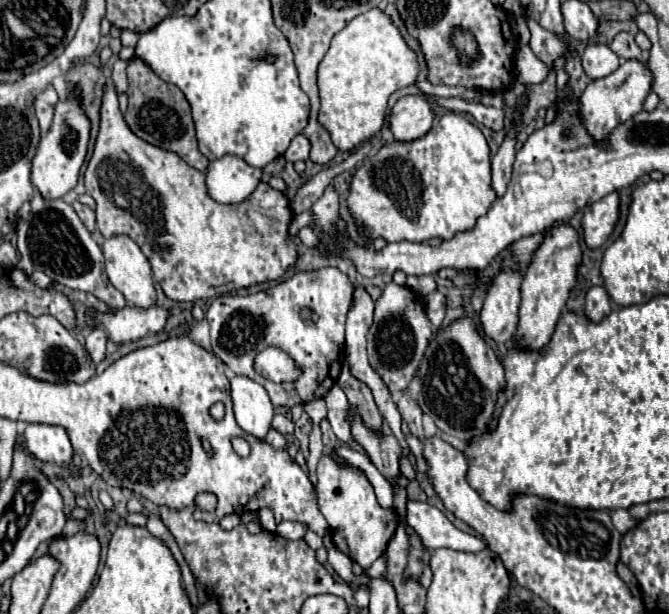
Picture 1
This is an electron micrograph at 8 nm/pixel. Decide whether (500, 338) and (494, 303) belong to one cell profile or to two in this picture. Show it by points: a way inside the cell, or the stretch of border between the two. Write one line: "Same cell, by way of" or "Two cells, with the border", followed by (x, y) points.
Same cell, by way of (499, 338)

